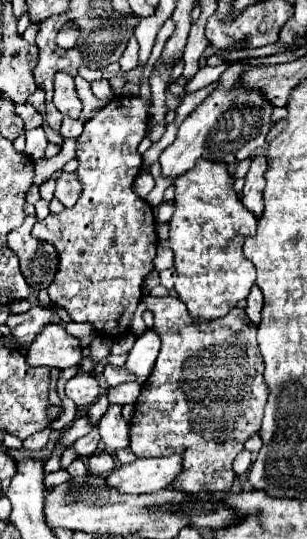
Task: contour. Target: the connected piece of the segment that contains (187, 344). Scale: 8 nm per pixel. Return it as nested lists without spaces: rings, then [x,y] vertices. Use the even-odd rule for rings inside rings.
[[[144,296],[142,302],[146,310],[154,314],[152,330],[160,336],[162,348],[134,406],[134,418],[130,422],[130,448],[136,456],[168,456],[180,452],[184,456],[184,468],[174,486],[170,486],[174,490],[226,492],[234,482],[232,462],[236,454],[244,450],[244,442],[260,430],[260,420],[268,400],[268,388],[262,378],[264,360],[256,344],[256,326],[242,308],[230,310],[222,320],[194,324],[194,320],[186,316],[186,306],[178,298]]]

